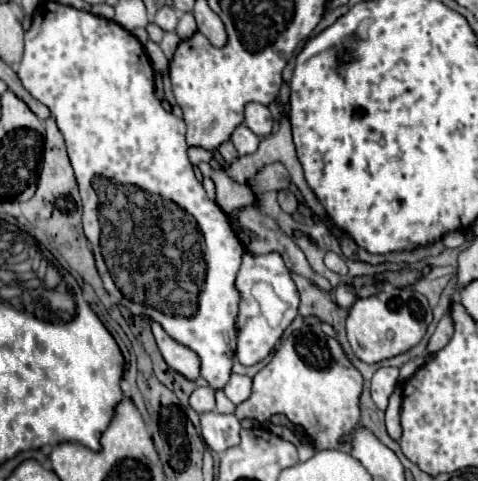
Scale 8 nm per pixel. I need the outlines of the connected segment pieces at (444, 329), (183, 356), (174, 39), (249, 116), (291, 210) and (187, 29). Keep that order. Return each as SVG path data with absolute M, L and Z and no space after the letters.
M445 312L443 318L439 320L439 324L437 324L435 334L433 334L431 340L429 340L427 352L437 352L437 350L445 348L445 344L447 344L451 338L453 338L453 318L451 318L451 312Z
M151 322L159 352L163 356L163 360L169 364L169 368L173 368L175 372L183 374L187 380L197 380L199 370L201 370L201 360L199 356L191 350L185 348L183 344L179 344L177 340L173 340L157 322Z
M167 32L167 34L163 36L161 48L163 48L163 52L165 52L167 60L171 60L171 58L173 58L173 52L175 52L175 48L177 48L177 44L179 44L179 42L181 42L181 40L179 40L179 36L177 36L175 32Z
M251 102L245 106L245 124L257 134L257 136L267 136L271 134L273 128L273 118L267 106Z
M279 190L279 206L287 214L295 214L297 212L297 198L293 196L291 190Z
M183 14L177 26L177 34L181 36L181 40L187 40L189 36L193 36L197 32L197 22L193 18L193 14Z

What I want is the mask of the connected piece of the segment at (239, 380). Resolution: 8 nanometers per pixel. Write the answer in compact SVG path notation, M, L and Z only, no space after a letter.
M231 374L229 382L225 384L223 392L225 396L233 402L233 404L241 404L251 396L251 378L249 376L239 376L239 374Z

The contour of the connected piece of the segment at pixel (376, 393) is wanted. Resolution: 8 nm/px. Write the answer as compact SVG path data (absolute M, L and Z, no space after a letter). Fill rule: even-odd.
M379 368L371 380L371 396L373 402L377 404L377 408L385 410L387 408L387 400L393 394L395 386L399 380L399 370L397 368Z

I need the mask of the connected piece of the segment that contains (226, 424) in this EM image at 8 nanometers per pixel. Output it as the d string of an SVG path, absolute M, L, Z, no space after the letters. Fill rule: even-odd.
M205 412L201 414L201 436L205 444L215 452L225 452L239 444L239 420L233 414Z

